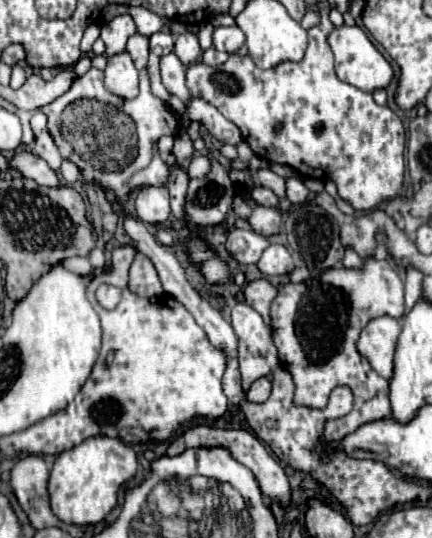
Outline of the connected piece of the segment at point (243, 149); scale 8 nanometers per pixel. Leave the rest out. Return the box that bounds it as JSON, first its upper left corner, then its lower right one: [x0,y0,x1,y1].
[234,142,254,168]

